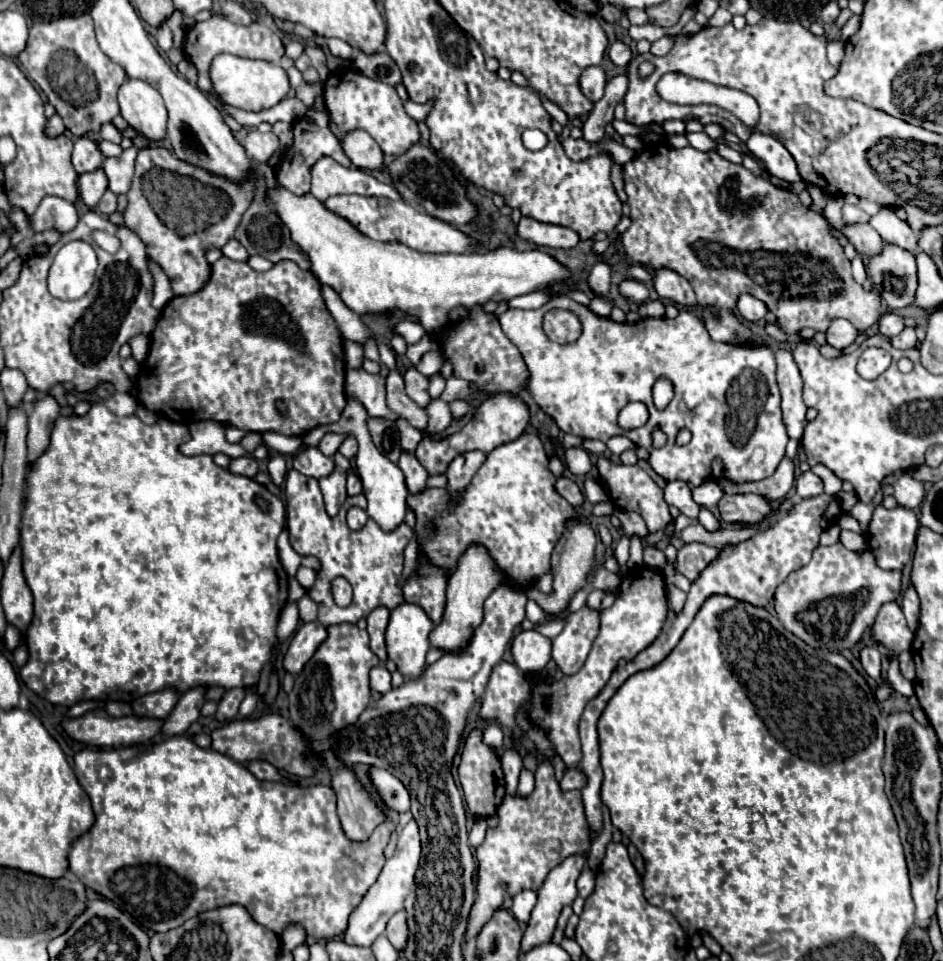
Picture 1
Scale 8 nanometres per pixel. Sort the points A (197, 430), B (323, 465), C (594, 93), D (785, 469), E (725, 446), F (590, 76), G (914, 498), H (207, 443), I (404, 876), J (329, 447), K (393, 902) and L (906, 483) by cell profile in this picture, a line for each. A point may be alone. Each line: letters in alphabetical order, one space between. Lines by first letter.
A H
B
C F
D
E
G L
I K
J

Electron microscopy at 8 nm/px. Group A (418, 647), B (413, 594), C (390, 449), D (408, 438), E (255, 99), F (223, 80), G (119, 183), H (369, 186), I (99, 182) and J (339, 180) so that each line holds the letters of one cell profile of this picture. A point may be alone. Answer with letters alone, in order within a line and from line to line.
A
B
C
D
E F
G
H J
I

